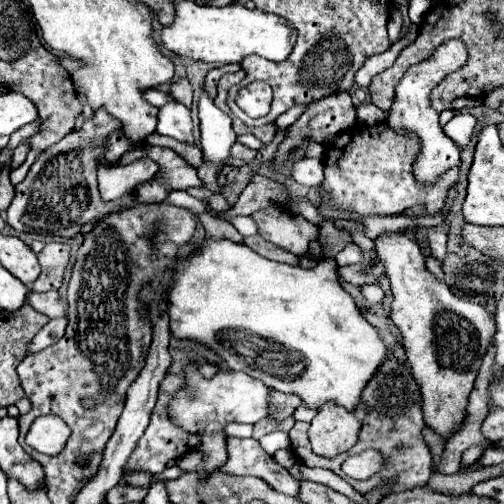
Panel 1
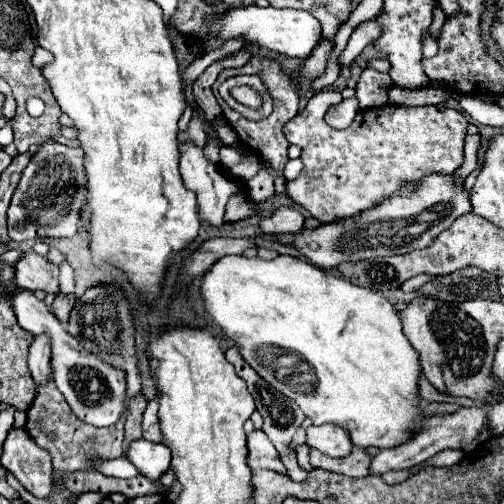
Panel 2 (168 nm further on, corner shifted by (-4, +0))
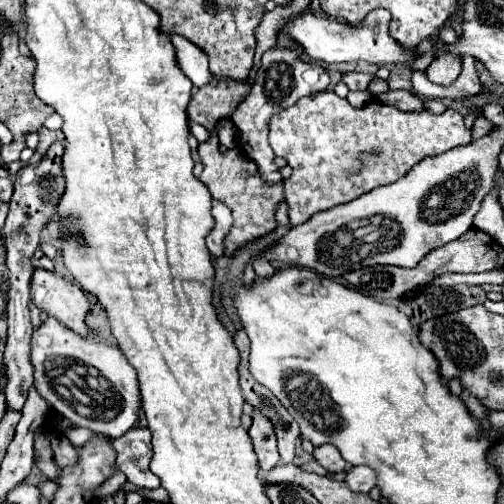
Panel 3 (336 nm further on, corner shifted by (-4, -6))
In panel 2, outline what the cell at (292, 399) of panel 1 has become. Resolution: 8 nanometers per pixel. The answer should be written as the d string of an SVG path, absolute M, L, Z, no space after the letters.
M232 346L232 348L226 350L226 360L228 360L230 364L234 364L238 376L242 376L242 378L246 380L248 390L250 390L250 394L254 396L256 410L258 410L258 412L262 414L262 418L264 418L262 430L268 434L268 438L272 440L272 444L274 444L276 450L280 452L280 458L282 458L282 464L286 466L288 476L290 476L292 480L296 480L296 482L306 480L306 472L298 466L298 462L296 462L296 452L290 448L290 440L292 440L292 436L296 434L296 430L300 428L300 424L304 422L306 416L300 412L300 408L296 408L296 402L294 402L294 400L288 400L282 392L276 392L264 378L260 378L260 376L244 362L244 358L240 356L240 348L238 348L238 346Z

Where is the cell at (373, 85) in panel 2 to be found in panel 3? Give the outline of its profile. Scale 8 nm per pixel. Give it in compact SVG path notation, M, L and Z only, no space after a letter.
M348 72L342 74L342 80L346 82L346 86L356 92L356 90L368 90L368 84L374 80L374 74L360 74L360 72Z

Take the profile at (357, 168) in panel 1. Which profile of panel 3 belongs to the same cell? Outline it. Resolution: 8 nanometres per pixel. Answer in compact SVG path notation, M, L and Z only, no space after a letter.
M332 90L300 98L294 106L270 120L270 146L274 148L276 156L286 158L294 170L292 176L284 180L284 198L290 206L290 224L304 224L316 212L346 204L378 186L392 184L406 176L422 158L440 156L446 150L466 146L470 142L472 134L464 126L464 116L452 108L448 108L444 114L434 114L428 110L414 114L372 100L364 108L354 110L348 100L336 96Z

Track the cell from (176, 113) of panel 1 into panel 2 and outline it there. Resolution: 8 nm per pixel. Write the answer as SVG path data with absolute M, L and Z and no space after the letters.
M192 142L180 144L180 152L180 176L184 186L198 198L200 220L210 226L222 226L224 206L240 188L226 180L218 172L218 166L212 166L212 162L204 158L204 150L196 148Z

